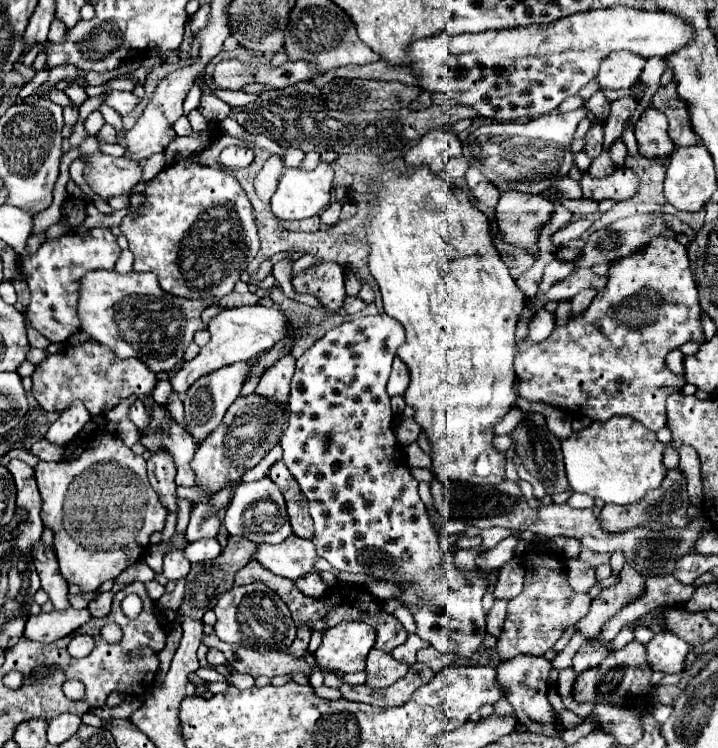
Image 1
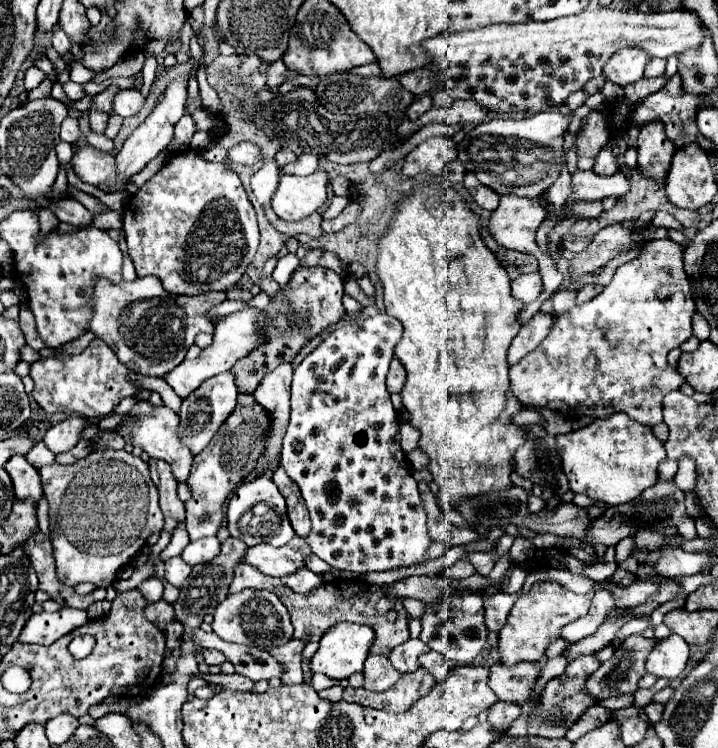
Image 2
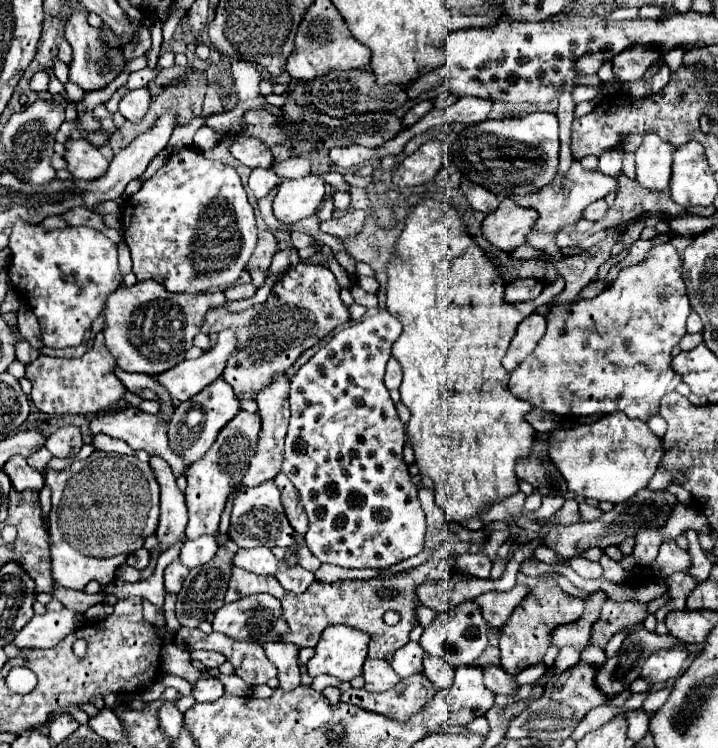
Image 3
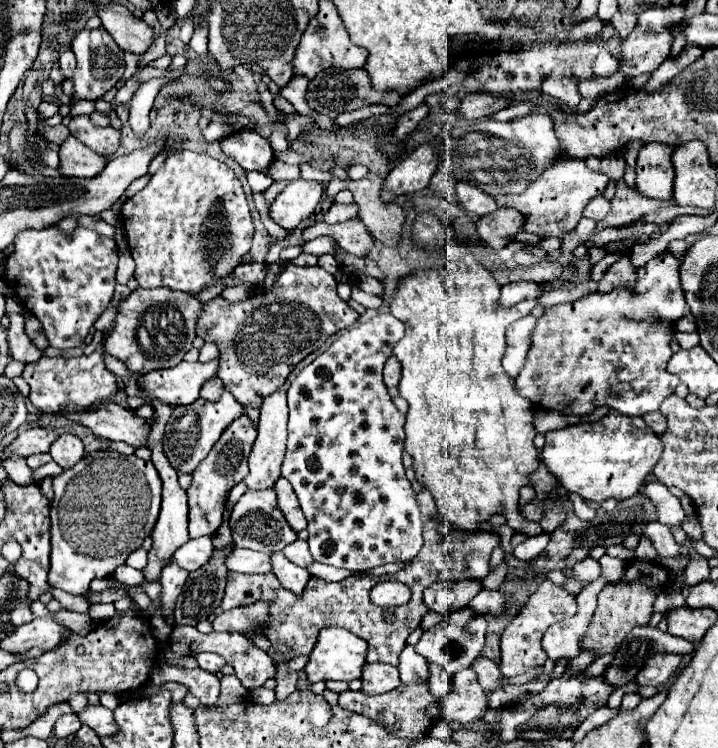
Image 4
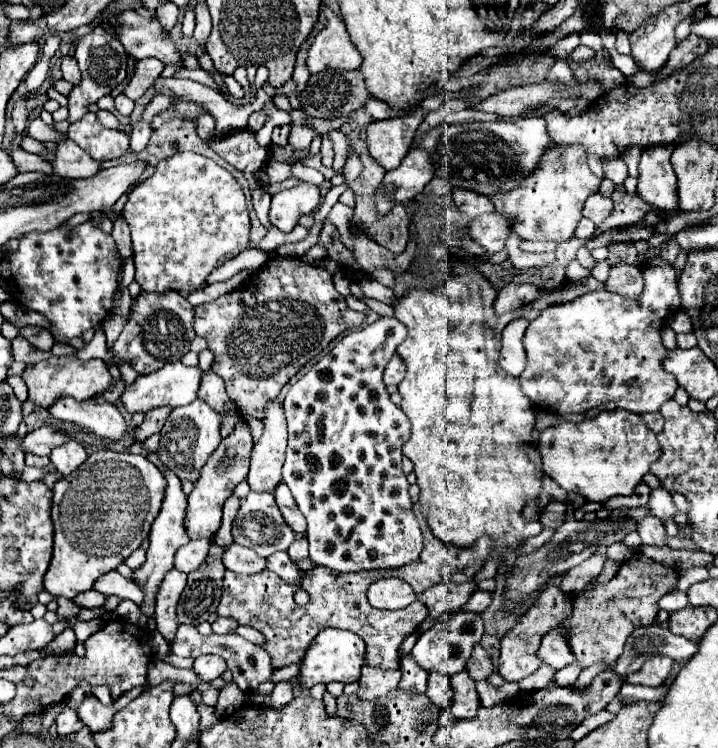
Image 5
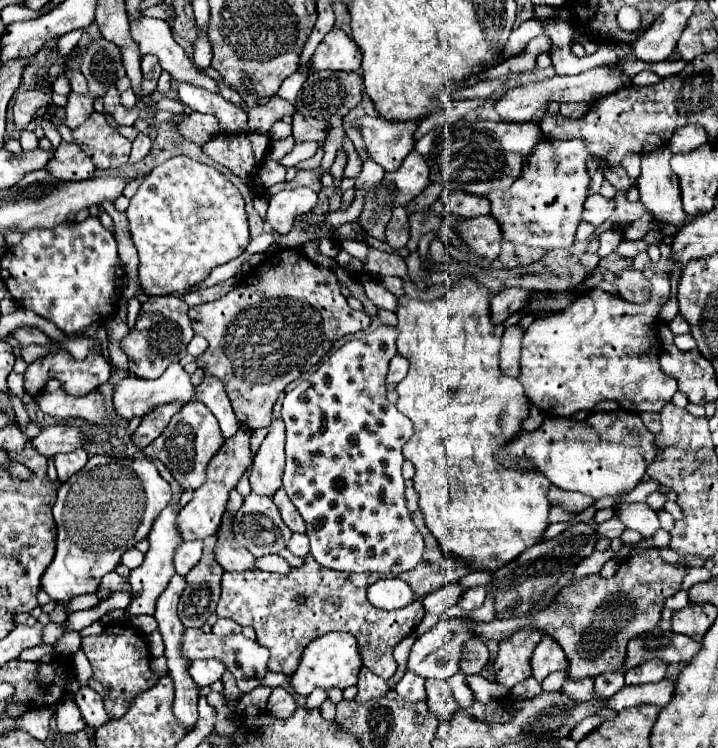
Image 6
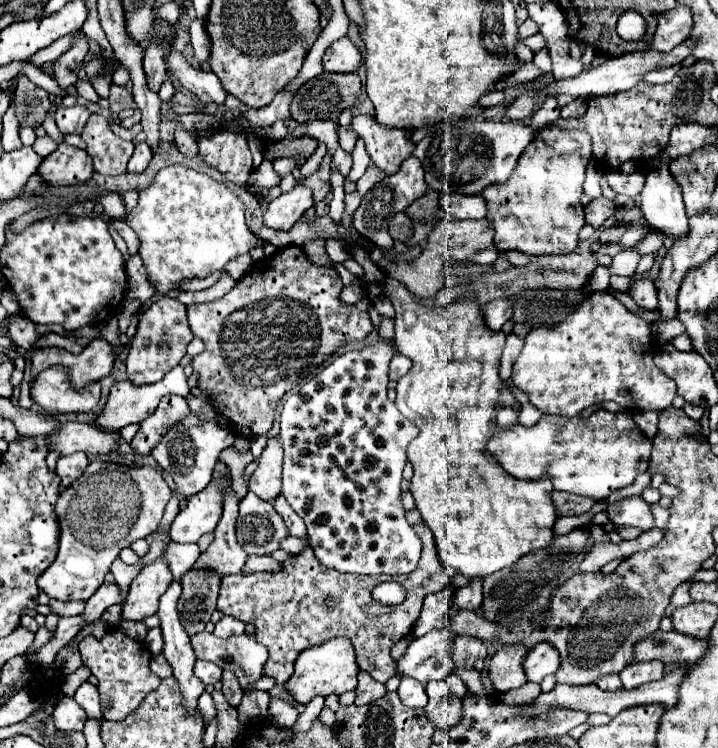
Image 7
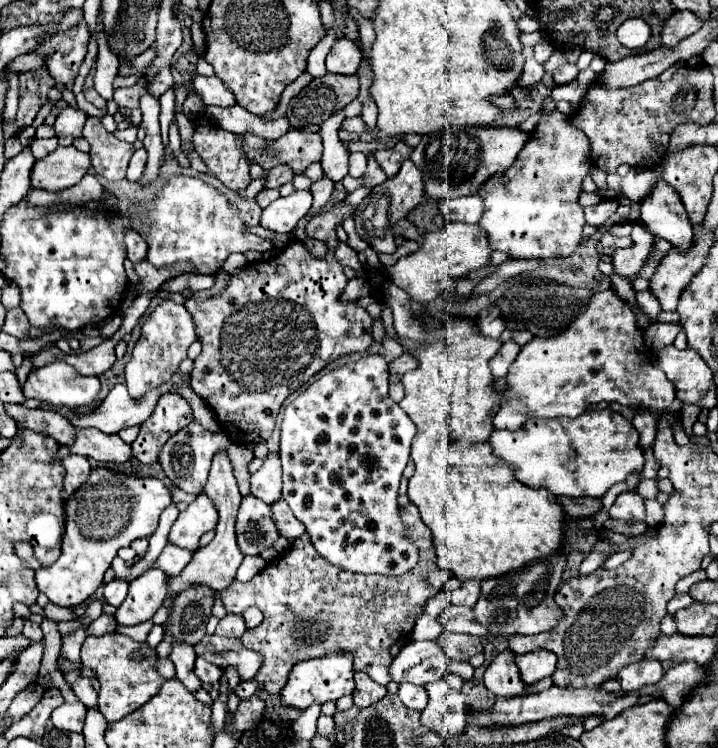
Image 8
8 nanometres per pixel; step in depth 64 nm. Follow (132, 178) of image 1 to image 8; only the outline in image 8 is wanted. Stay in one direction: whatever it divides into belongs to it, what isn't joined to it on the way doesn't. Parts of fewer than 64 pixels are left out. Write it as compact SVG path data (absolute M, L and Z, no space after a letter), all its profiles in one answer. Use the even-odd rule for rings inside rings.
M58 146L52 154L42 160L36 160L32 166L32 190L46 190L46 192L60 192L66 190L82 180L82 176L90 170L90 156L78 152L74 146Z

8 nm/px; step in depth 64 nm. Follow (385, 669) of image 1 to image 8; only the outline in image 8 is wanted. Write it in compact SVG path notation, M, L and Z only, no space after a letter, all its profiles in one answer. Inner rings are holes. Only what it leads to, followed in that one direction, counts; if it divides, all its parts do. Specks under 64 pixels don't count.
M356 672L354 682L356 682L356 690L354 690L352 698L354 698L354 706L358 706L358 708L370 706L386 696L386 688L372 682L366 672Z

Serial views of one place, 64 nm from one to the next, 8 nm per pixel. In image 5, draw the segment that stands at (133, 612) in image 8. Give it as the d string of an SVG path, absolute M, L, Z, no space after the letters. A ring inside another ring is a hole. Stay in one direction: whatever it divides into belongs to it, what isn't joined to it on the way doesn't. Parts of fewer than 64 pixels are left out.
M166 470L164 472L164 478L168 482L168 488L166 488L166 498L164 498L164 504L162 504L162 510L160 514L156 516L154 524L152 524L152 530L150 530L150 548L146 550L146 562L134 570L132 574L132 580L136 586L140 586L140 590L144 592L144 602L140 604L140 610L146 614L146 616L154 616L154 600L156 600L156 592L160 590L160 584L166 576L166 572L170 572L174 568L174 554L180 546L188 544L190 538L186 534L186 528L184 528L184 516L186 516L186 496L182 492L182 486L180 486L180 478L172 472L172 470Z

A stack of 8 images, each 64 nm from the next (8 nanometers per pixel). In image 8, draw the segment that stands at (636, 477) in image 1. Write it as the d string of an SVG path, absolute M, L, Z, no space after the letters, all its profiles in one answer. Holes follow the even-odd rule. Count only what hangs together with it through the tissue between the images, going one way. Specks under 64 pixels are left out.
M590 410L582 416L568 420L532 420L522 430L494 430L492 432L494 454L512 462L520 474L520 480L528 488L548 488L554 496L572 496L572 498L602 498L610 486L626 480L634 470L644 466L644 452L638 448L638 432L622 414L614 410Z

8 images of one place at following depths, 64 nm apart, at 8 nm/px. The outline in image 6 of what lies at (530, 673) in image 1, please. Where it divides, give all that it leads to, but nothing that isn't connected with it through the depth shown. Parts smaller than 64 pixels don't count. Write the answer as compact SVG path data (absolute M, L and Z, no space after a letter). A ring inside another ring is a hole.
M472 638L464 644L464 660L460 662L460 670L464 674L480 674L488 664L488 648L482 638Z

